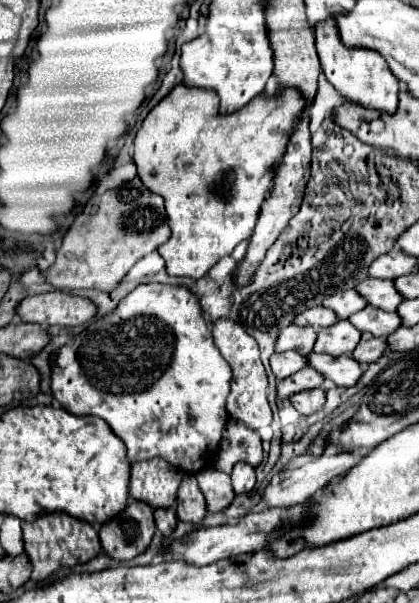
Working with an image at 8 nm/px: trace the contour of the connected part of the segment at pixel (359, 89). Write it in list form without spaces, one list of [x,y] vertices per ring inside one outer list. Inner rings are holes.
[[[332,21],[316,25],[314,35],[316,35],[316,51],[318,51],[318,57],[320,57],[322,73],[326,75],[326,79],[336,87],[336,91],[342,97],[356,101],[356,103],[360,103],[368,109],[394,113],[394,109],[398,105],[400,83],[390,73],[382,55],[374,53],[372,49],[362,49],[362,47],[350,49],[350,47],[342,45],[342,39],[338,37],[338,27]]]

